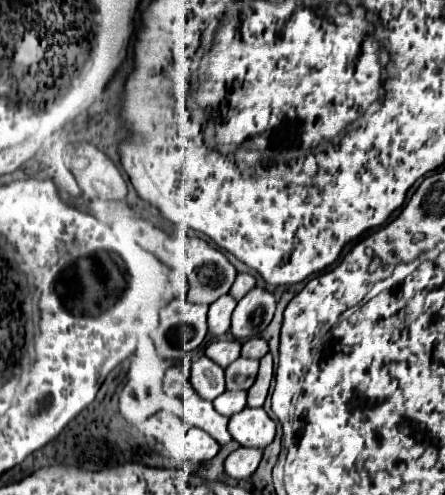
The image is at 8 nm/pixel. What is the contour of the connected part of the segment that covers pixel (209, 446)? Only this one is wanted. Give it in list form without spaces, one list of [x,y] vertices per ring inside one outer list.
[[[200,428],[188,430],[188,446],[190,446],[190,458],[196,462],[212,460],[220,450],[220,444]]]

